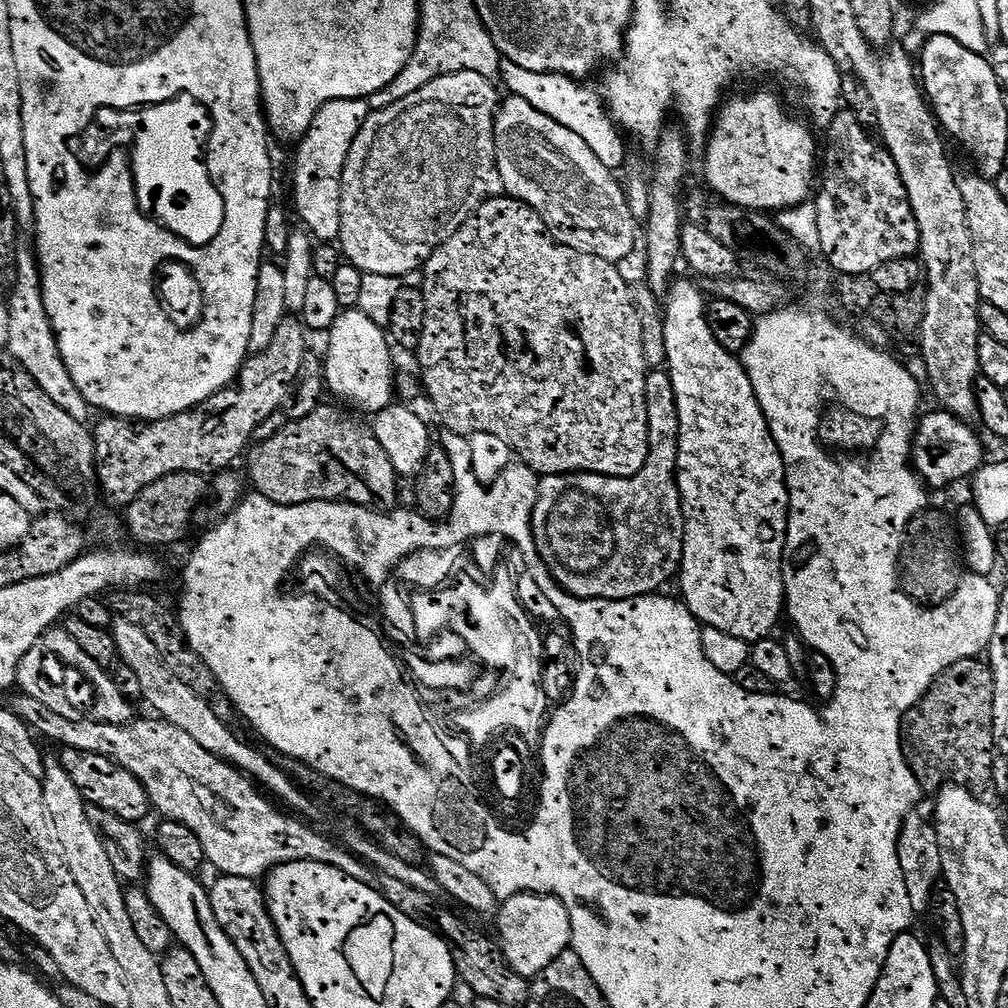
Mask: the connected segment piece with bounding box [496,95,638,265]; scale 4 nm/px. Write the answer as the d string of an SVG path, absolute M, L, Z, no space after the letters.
M509 95L501 103L496 114L496 161L502 174L507 195L533 208L544 219L553 236L561 244L570 246L582 254L597 256L619 265L632 251L637 251L636 228L638 221L628 205L625 185L616 181L617 173L598 162L598 154L574 134L566 130L562 122L554 122L542 110L534 110L526 98Z

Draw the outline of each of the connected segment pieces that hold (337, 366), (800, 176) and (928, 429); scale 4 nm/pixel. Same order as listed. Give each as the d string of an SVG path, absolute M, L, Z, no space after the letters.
M357 308L345 309L335 320L328 331L328 354L325 353L325 385L340 400L343 405L357 413L364 412L375 416L394 402L394 378L392 370L392 346L383 327L375 324L368 316Z
M752 92L749 96L730 100L719 109L706 141L708 153L704 156L704 176L708 179L707 187L727 203L754 210L756 214L779 214L786 208L799 208L813 195L814 181L818 176L817 133L807 123L804 125L802 121L795 120L772 92Z
M943 410L935 411L929 416L924 414L919 417L910 461L916 475L929 489L948 488L959 480L967 481L975 476L986 460L984 448L980 445L971 423L959 420L958 417L951 416L949 412Z

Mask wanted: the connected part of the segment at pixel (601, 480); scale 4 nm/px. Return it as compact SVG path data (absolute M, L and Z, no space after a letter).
M680 430L659 432L648 431L648 462L637 476L603 476L597 472L567 472L565 476L545 476L540 481L538 498L532 511L533 538L535 555L546 562L549 571L560 587L582 601L590 600L625 600L639 596L651 596L659 593L667 580L677 579L682 554L684 553L684 507L680 501L680 491L676 485L676 463L680 453Z

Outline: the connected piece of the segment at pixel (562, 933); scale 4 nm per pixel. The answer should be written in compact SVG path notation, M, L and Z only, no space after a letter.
M519 892L499 905L495 920L498 947L504 954L505 962L519 976L534 978L546 970L546 966L550 966L558 954L569 951L572 942L570 914L566 914L566 906L562 906L557 896Z

